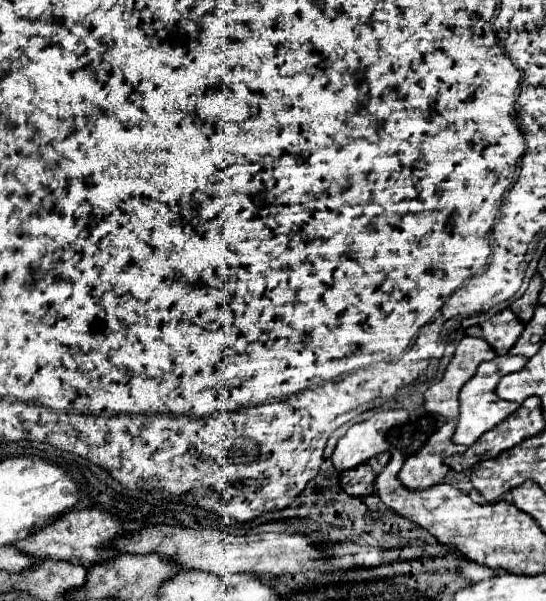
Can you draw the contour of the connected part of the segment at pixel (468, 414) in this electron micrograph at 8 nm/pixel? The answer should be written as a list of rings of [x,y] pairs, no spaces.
[[[488,391],[488,397],[482,397],[482,403],[460,407],[458,427],[456,427],[452,441],[470,447],[472,443],[480,439],[482,433],[490,431],[500,421],[510,417],[518,407],[520,403],[504,401],[494,391]]]

